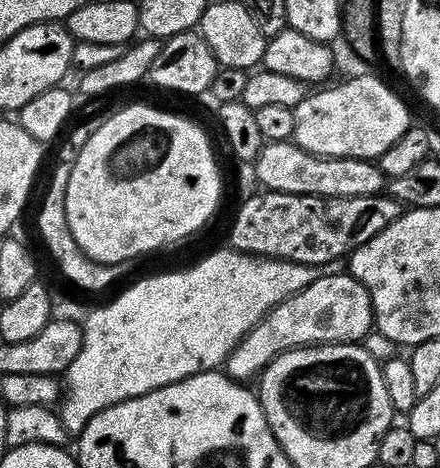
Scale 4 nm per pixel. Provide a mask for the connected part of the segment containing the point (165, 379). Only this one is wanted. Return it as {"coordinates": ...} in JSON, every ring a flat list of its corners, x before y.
{"coordinates":[[225,249,214,251,199,263,183,271,166,271,163,275,150,275,134,283,123,295,111,303,98,307,82,327,80,353,64,372,64,398,60,403,62,424,68,433,80,433,104,409,152,389,184,381,196,373,221,368,232,349,276,305,292,297,300,289,312,285,324,273,322,267,309,267,303,263,289,263,283,259,263,259,261,255,248,255,244,251]]}

